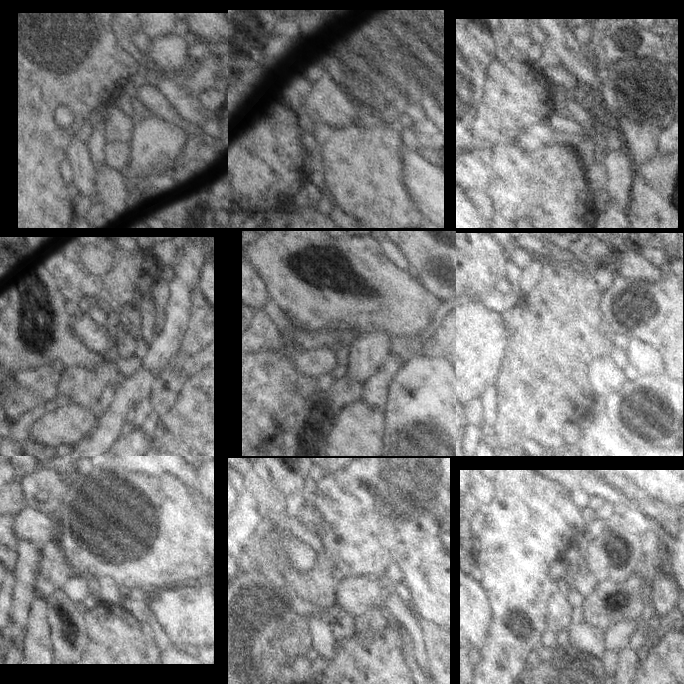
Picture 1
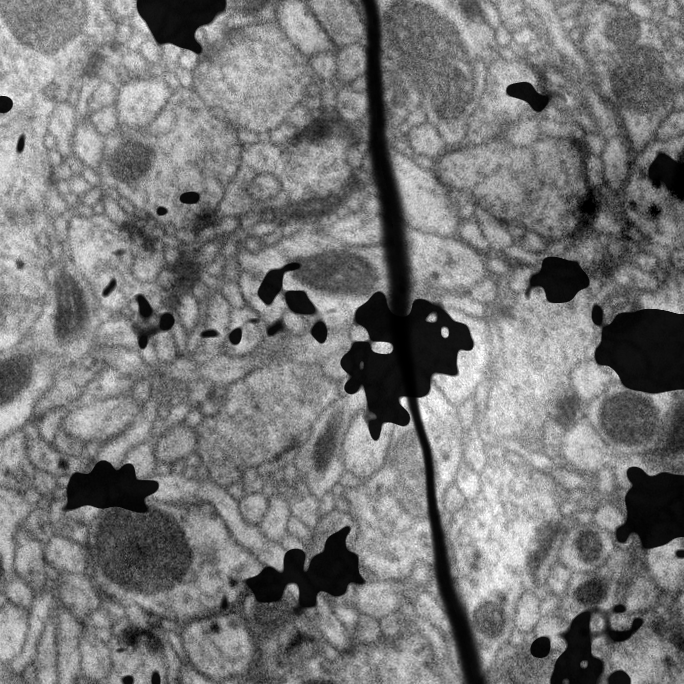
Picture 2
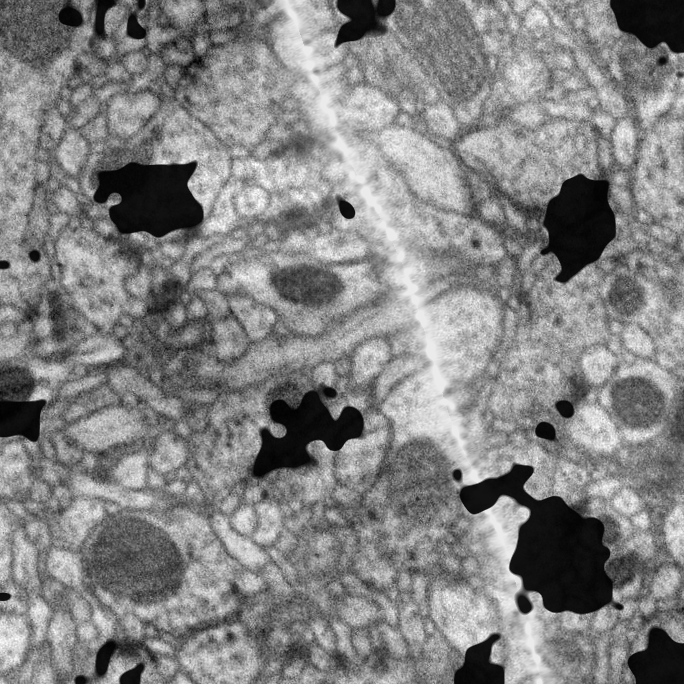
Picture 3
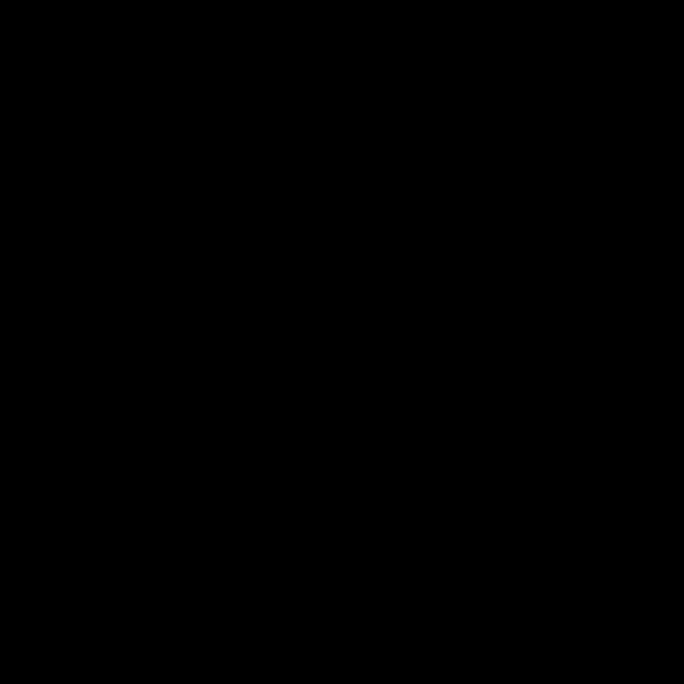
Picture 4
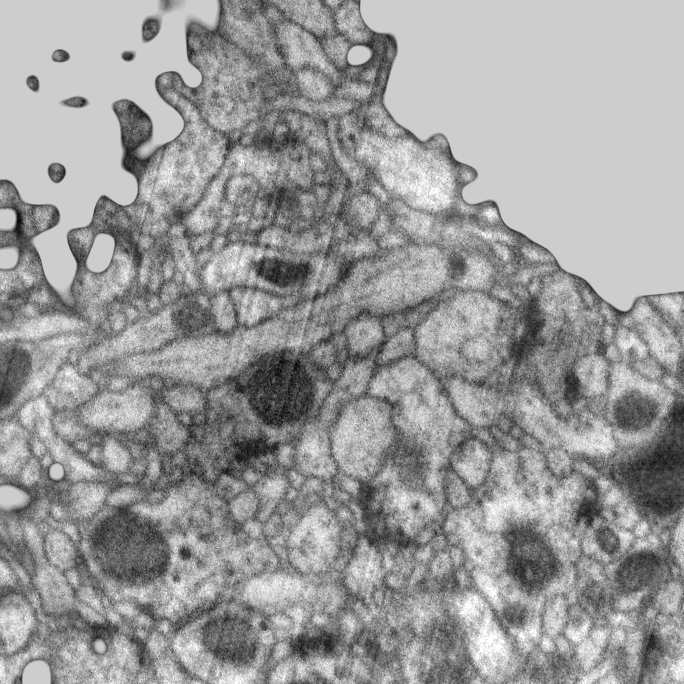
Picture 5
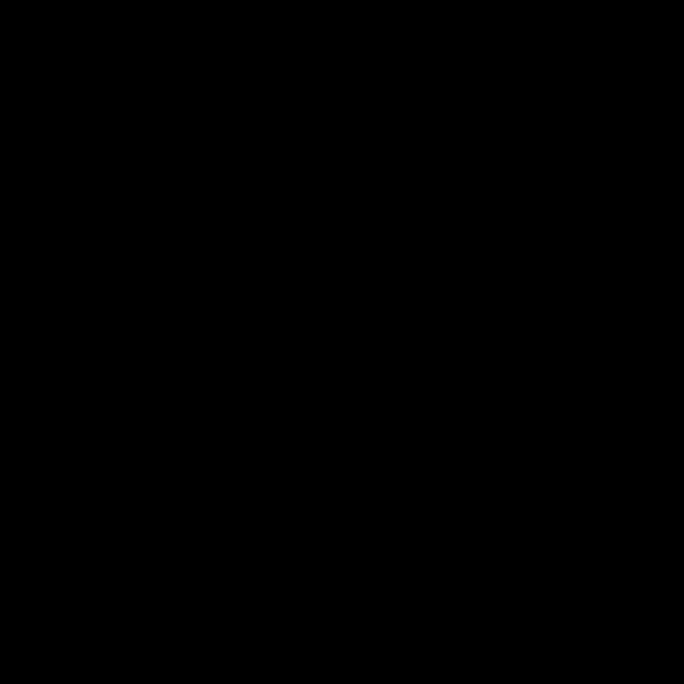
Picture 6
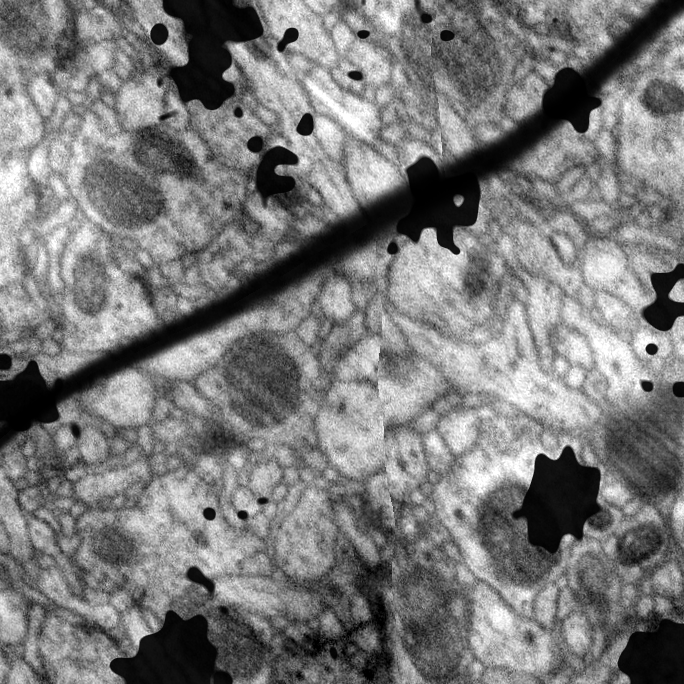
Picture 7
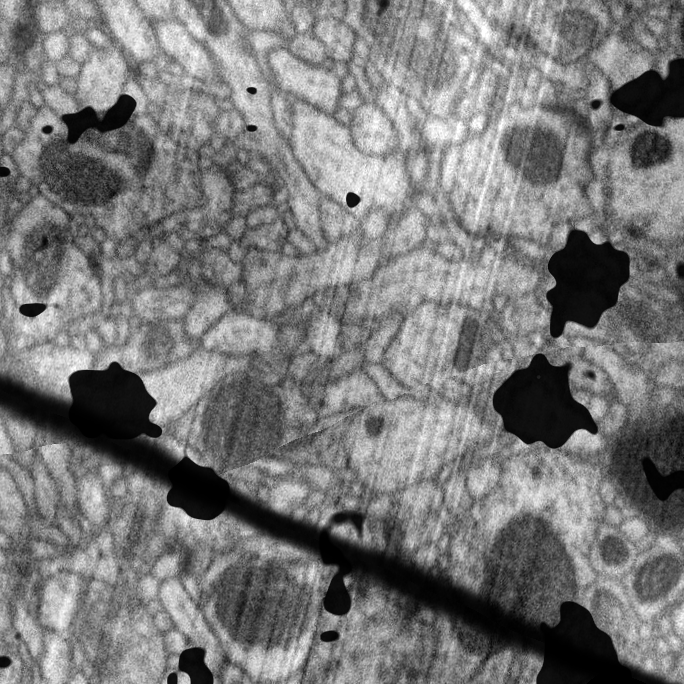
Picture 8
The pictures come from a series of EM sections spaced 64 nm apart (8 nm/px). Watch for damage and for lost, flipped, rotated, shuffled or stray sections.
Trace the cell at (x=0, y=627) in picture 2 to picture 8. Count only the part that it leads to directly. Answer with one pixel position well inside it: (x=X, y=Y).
(x=59, y=597)

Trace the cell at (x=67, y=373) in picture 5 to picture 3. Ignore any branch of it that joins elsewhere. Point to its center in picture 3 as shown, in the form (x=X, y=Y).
(x=103, y=396)

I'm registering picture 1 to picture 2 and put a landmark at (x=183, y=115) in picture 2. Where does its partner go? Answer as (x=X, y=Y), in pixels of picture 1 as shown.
(x=202, y=156)

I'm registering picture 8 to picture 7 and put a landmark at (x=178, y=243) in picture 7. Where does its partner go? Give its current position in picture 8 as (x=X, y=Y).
(x=132, y=222)

